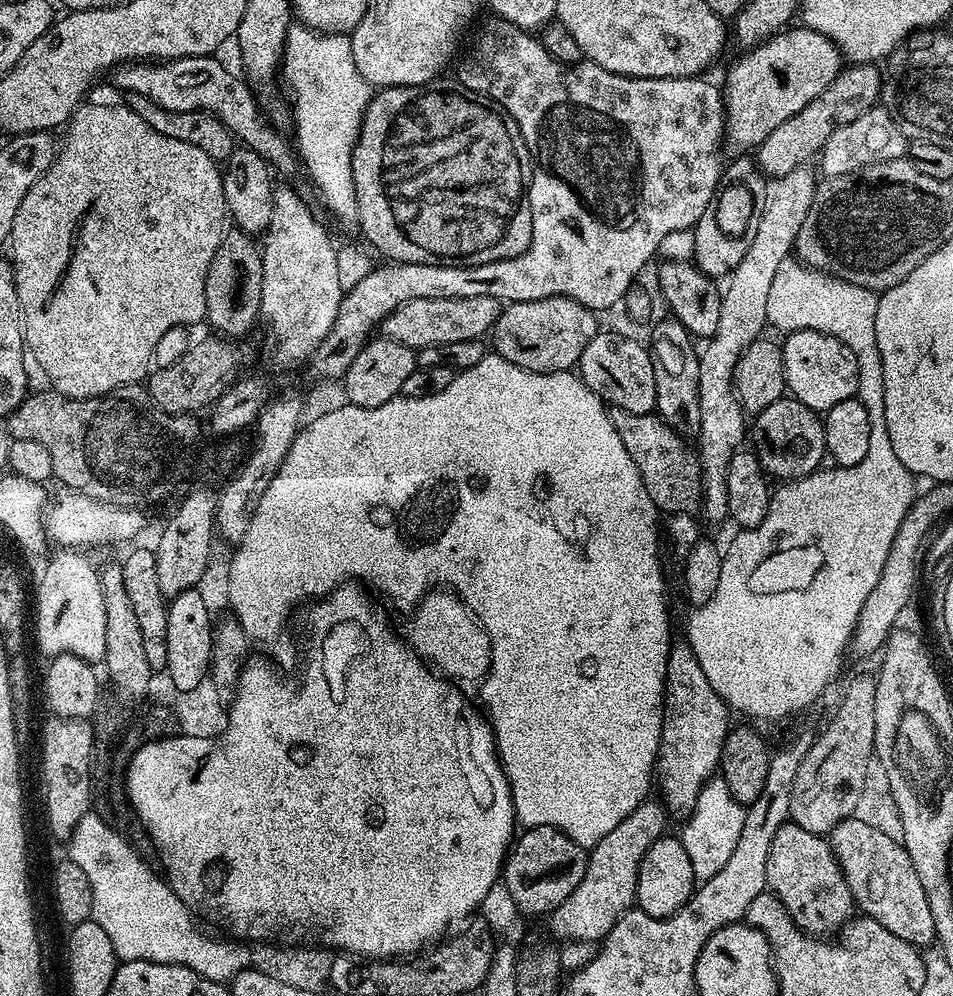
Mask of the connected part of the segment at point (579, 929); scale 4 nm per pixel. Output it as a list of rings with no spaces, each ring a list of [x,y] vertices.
[[[645,799],[635,810],[610,834],[602,838],[595,848],[588,852],[588,865],[586,874],[582,874],[582,882],[566,898],[566,902],[559,904],[550,913],[552,920],[552,932],[560,940],[596,940],[603,941],[610,930],[623,918],[636,902],[636,883],[638,882],[638,870],[642,858],[650,850],[654,841],[665,835],[664,816],[666,809],[663,803],[655,799]]]

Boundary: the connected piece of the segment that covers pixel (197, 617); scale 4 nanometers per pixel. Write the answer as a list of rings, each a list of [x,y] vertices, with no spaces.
[[[199,587],[186,589],[167,601],[166,680],[174,684],[176,692],[194,690],[194,686],[202,686],[210,676],[214,620],[212,624],[208,604],[200,591]]]

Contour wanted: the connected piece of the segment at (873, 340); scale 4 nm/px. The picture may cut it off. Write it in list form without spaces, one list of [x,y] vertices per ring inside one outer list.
[[[789,258],[778,267],[778,272],[770,285],[770,296],[767,299],[766,310],[768,311],[767,323],[771,327],[781,328],[781,333],[814,330],[838,338],[838,342],[850,346],[854,358],[858,358],[858,370],[860,371],[858,398],[870,414],[870,450],[866,454],[866,458],[862,458],[862,462],[858,462],[858,466],[853,468],[836,466],[833,467],[833,472],[817,470],[811,472],[809,476],[803,476],[801,480],[781,483],[780,489],[777,492],[775,489],[774,495],[768,501],[768,513],[764,521],[756,528],[737,531],[738,534],[733,538],[728,552],[726,548],[723,553],[722,578],[718,578],[718,590],[714,590],[714,598],[710,602],[691,609],[692,617],[688,620],[686,636],[698,658],[698,666],[702,666],[702,674],[706,674],[710,686],[714,686],[720,699],[728,705],[733,713],[745,712],[746,715],[757,716],[760,720],[780,720],[783,716],[790,716],[794,712],[800,711],[804,706],[810,705],[819,696],[820,691],[827,686],[828,679],[831,678],[832,671],[835,670],[836,663],[839,662],[840,655],[844,652],[844,647],[852,640],[852,632],[856,629],[856,619],[866,598],[870,598],[870,590],[874,590],[874,586],[878,586],[878,578],[886,566],[890,546],[902,526],[904,516],[912,507],[914,477],[911,472],[906,470],[906,466],[902,466],[898,454],[894,454],[894,446],[890,446],[890,434],[886,430],[886,382],[882,378],[882,354],[878,354],[878,338],[874,334],[874,318],[878,314],[877,293],[873,292],[871,288],[854,286],[827,272],[817,272],[816,269],[809,268],[799,259]]]

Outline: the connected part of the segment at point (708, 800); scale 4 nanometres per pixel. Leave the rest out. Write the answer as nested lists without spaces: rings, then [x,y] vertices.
[[[713,778],[704,785],[691,816],[683,821],[682,833],[686,854],[690,854],[690,866],[694,866],[697,881],[714,878],[714,874],[718,874],[718,870],[726,866],[730,854],[734,854],[734,846],[738,846],[738,838],[742,838],[745,811],[745,805],[728,795],[724,779]]]

